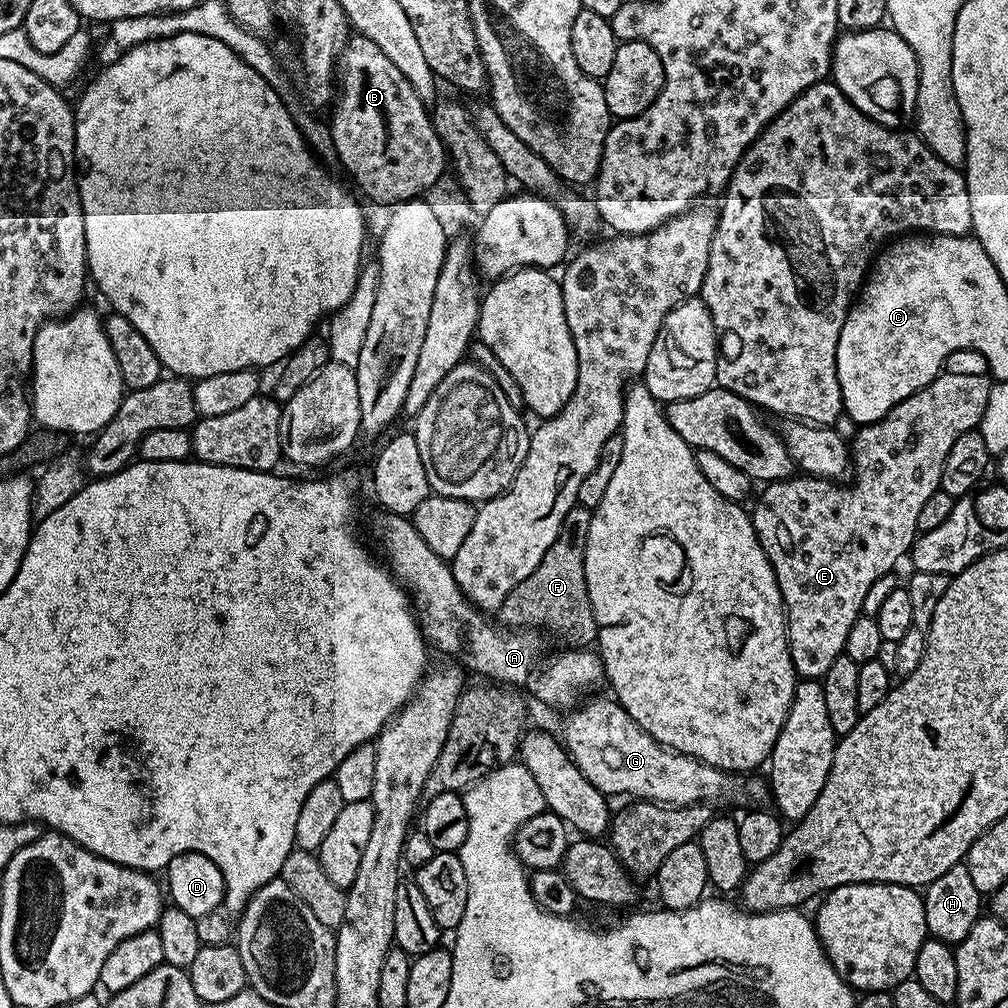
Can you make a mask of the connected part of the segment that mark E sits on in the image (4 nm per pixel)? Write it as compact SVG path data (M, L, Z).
M941 371L926 387L895 404L878 422L863 425L857 431L860 433L851 437L854 476L856 472L852 488L847 488L844 482L793 474L786 480L771 481L756 509L751 509L758 542L774 570L782 594L790 658L797 677L820 680L826 670L830 670L834 658L844 655L846 634L850 634L850 626L862 615L866 590L870 590L878 578L893 571L916 540L918 513L930 496L940 490L942 466L946 454L950 454L950 446L979 425L993 381L976 372L948 371Z

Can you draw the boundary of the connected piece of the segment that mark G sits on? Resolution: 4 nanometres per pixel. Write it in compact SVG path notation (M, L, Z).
M593 695L591 699L592 701L589 704L581 703L579 706L571 709L567 713L568 721L564 724L564 736L562 735L562 743L565 748L568 749L568 755L572 757L572 761L576 763L578 766L578 770L581 774L587 778L591 784L594 785L596 789L600 792L603 792L605 796L609 798L615 798L615 796L632 796L633 801L636 802L647 802L650 804L662 804L670 808L685 808L686 806L690 806L691 804L698 805L708 805L708 804L717 804L717 809L724 810L728 808L740 808L739 810L760 810L765 807L764 804L769 803L770 800L770 784L767 779L764 780L760 776L760 774L737 774L734 772L723 772L720 768L715 768L714 766L710 766L709 764L702 763L698 758L690 758L686 754L682 754L681 752L673 752L671 748L664 748L657 742L654 738L650 738L650 734L646 734L646 730L642 730L638 726L638 722L634 722L634 718L630 718L630 714L626 714L626 710L620 703L617 702L615 698L609 698L607 695L604 696L596 696Z

